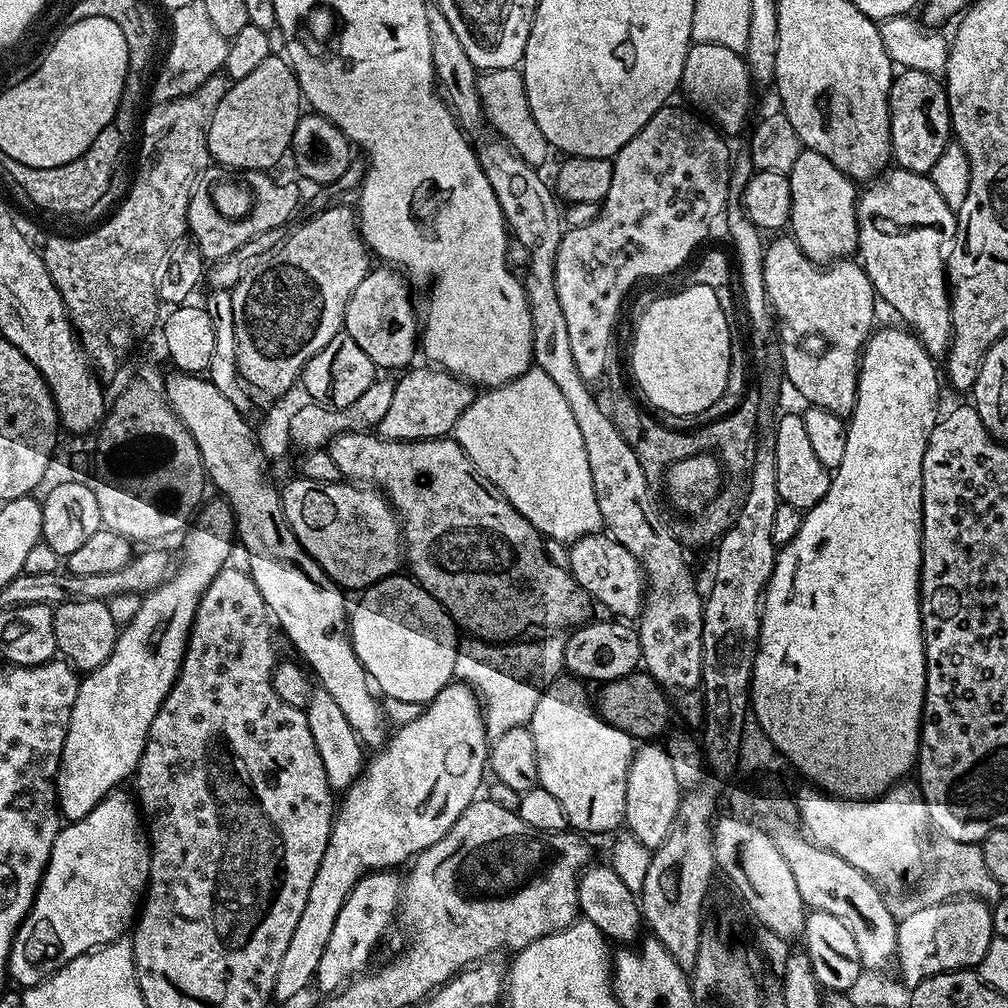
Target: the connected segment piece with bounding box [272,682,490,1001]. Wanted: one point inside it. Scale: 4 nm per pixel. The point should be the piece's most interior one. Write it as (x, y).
(426, 775)

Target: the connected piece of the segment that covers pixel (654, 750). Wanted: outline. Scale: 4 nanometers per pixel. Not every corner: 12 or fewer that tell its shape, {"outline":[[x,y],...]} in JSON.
{"outline":[[660,742],[635,749],[624,824],[642,846],[666,842],[682,790]]}

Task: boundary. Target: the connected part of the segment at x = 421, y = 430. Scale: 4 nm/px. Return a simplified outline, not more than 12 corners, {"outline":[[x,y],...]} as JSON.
{"outline":[[409,367],[392,388],[384,440],[447,437],[472,404],[468,381]]}

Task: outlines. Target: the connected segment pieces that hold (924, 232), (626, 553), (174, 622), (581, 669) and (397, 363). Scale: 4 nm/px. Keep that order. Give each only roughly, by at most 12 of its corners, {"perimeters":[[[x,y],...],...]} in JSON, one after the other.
{"perimeters":[[[893,167],[856,201],[859,263],[933,358],[952,346],[958,216]],[[598,531],[571,541],[566,567],[613,617],[639,617],[644,571]],[[207,501],[74,698],[56,771],[65,821],[135,773],[198,602],[229,563]],[[616,618],[567,633],[564,667],[607,682],[641,667],[640,634]],[[373,267],[343,331],[377,369],[413,363],[412,300]]]}

